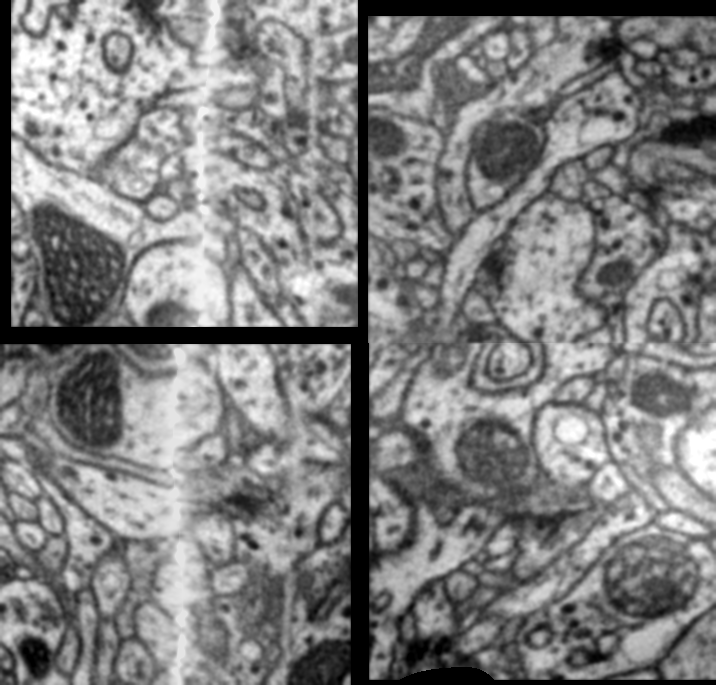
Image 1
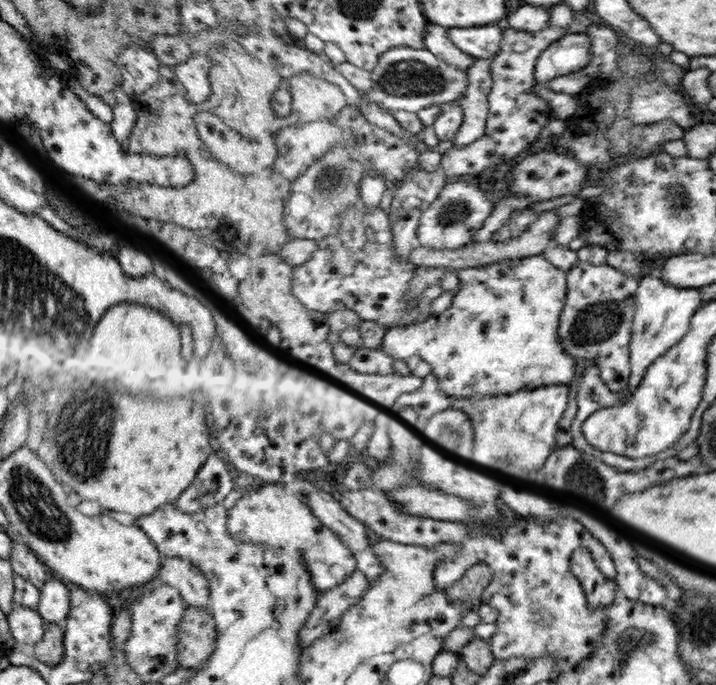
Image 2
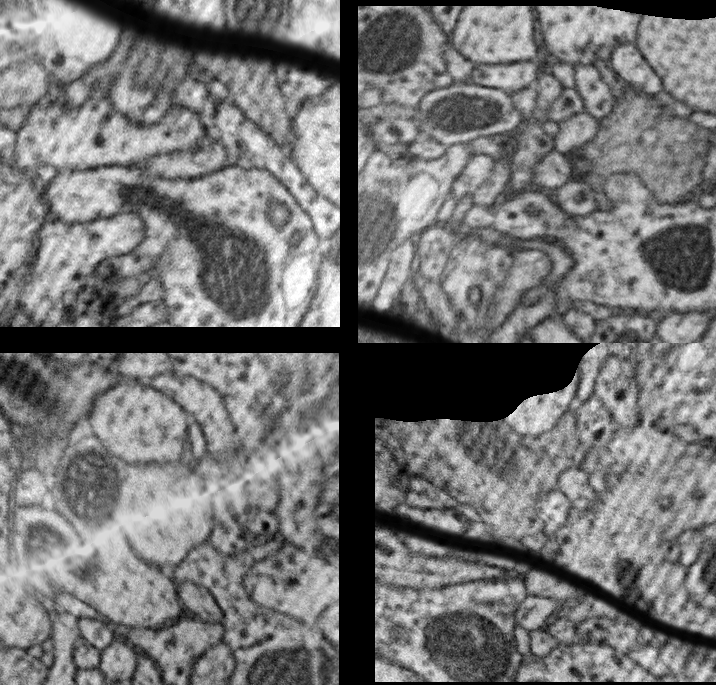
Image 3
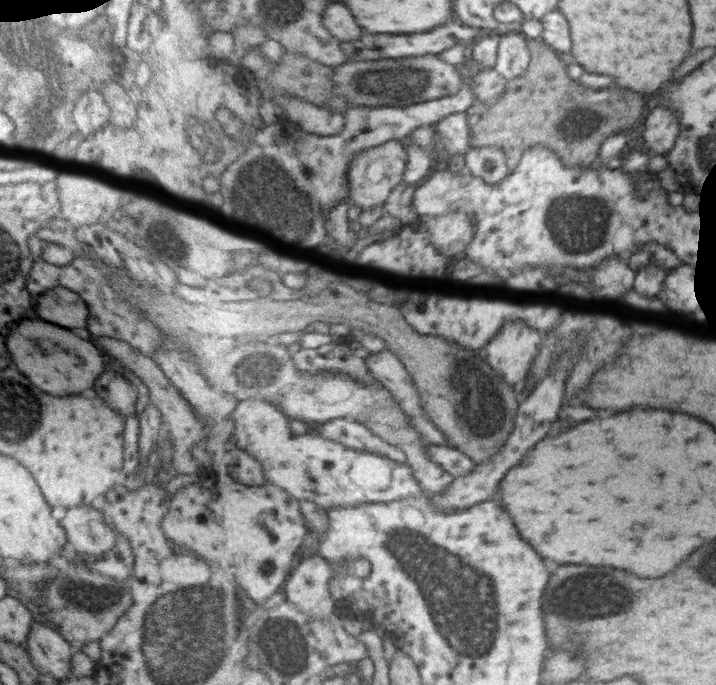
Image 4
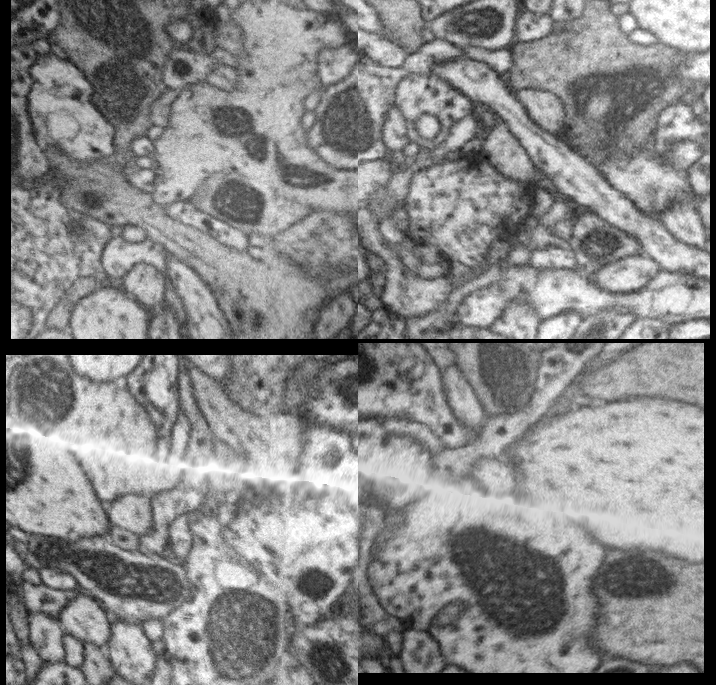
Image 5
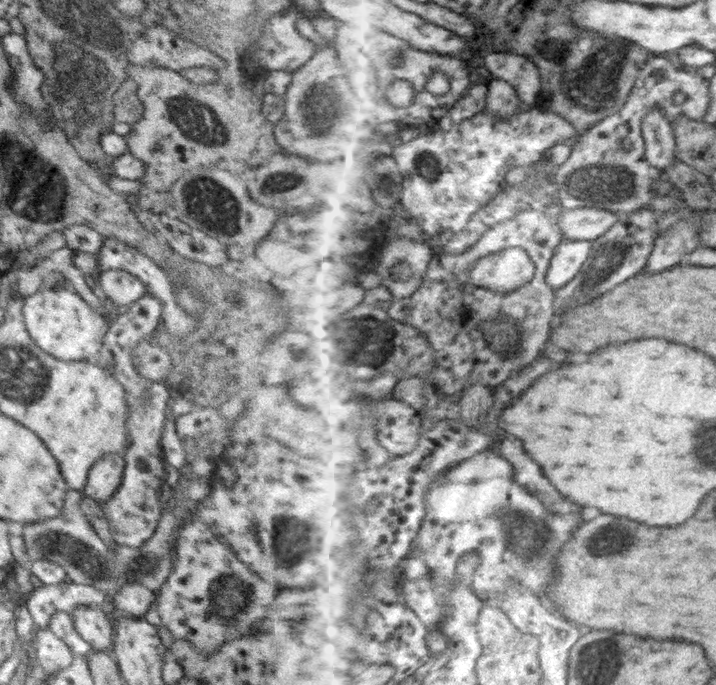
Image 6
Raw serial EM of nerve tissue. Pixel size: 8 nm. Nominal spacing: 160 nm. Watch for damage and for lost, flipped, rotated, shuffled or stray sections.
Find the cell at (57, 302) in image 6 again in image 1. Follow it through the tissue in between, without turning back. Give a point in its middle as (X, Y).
(181, 294)

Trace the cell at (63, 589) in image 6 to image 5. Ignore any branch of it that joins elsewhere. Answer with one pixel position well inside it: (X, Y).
(39, 598)

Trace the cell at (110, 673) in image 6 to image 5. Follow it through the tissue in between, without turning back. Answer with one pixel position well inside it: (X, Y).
(97, 671)

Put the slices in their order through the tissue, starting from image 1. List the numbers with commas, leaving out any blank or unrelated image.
1, 2, 3, 4, 5, 6

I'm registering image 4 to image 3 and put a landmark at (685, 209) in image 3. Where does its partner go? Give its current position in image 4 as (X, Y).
(590, 173)

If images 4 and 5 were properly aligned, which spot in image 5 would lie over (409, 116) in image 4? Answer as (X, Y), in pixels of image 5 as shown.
(467, 58)

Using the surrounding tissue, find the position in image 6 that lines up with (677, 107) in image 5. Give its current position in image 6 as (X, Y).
(656, 62)

